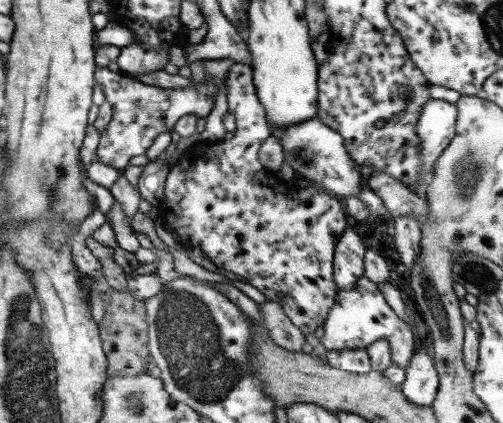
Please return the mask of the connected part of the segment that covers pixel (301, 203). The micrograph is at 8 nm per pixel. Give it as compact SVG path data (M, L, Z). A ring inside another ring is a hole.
M235 63L231 66L229 80L227 80L227 84L225 84L225 91L227 94L227 106L229 106L227 111L235 118L237 130L233 132L230 139L211 144L210 149L206 153L197 156L193 152L190 153L187 158L183 158L183 162L176 162L174 167L170 170L167 184L165 184L165 200L162 200L158 204L157 209L169 228L176 232L184 248L189 250L199 248L215 266L233 272L265 294L267 300L279 303L283 306L284 312L289 316L291 324L299 328L304 336L304 334L313 333L317 326L322 326L323 320L325 320L331 306L333 306L337 290L332 279L332 256L335 243L346 228L345 214L343 214L341 202L339 202L337 198L331 196L331 200L329 200L329 194L317 192L317 187L311 184L305 189L299 189L292 185L287 188L286 185L281 183L281 178L278 173L269 172L269 170L259 162L259 150L261 150L261 146L265 144L265 140L267 140L269 136L272 136L272 130L270 129L267 113L265 113L265 107L261 105L261 98L257 95L256 76L253 75L253 72L255 71L253 71L252 66L249 66L247 63Z

